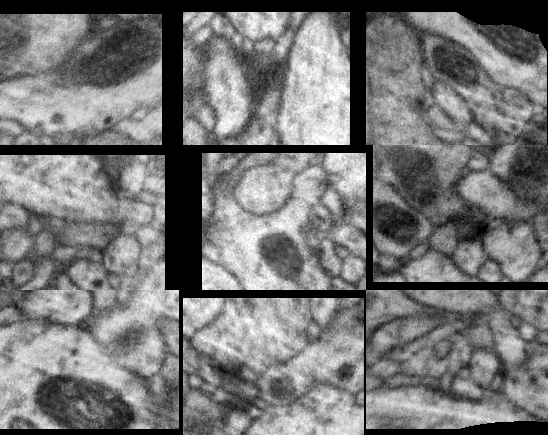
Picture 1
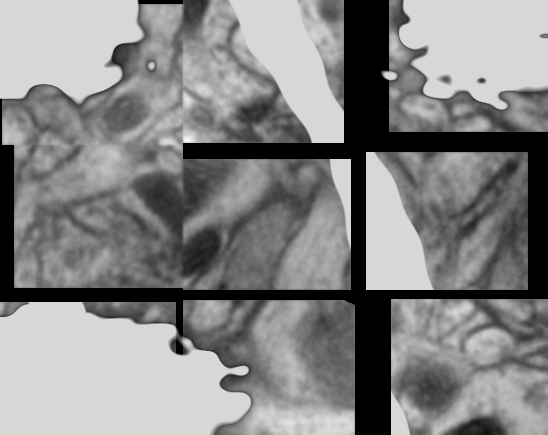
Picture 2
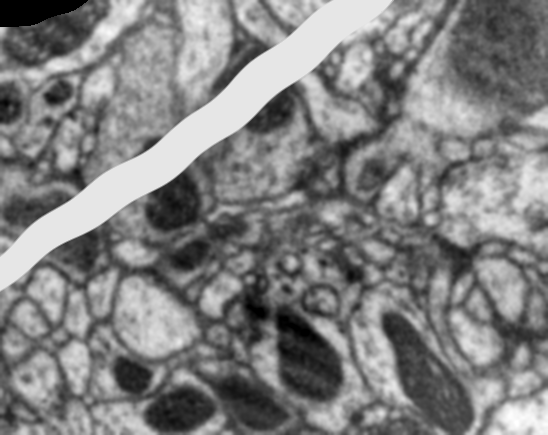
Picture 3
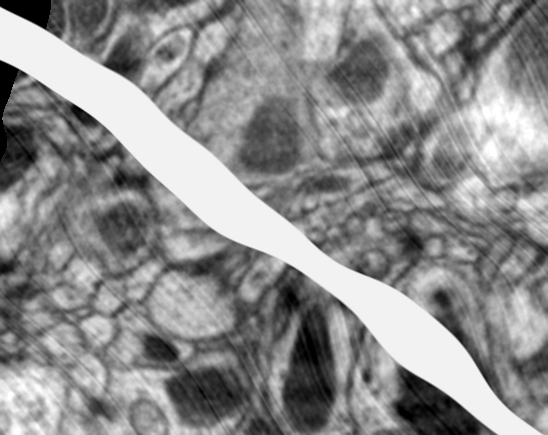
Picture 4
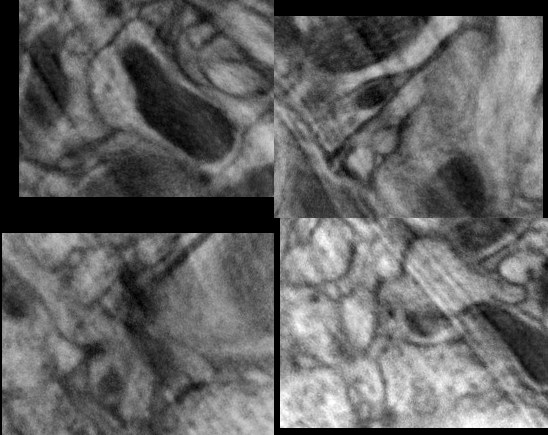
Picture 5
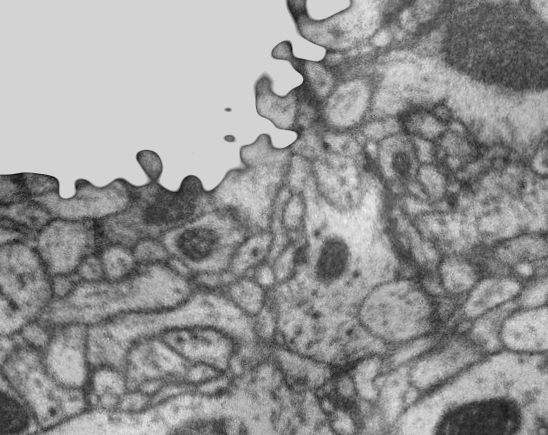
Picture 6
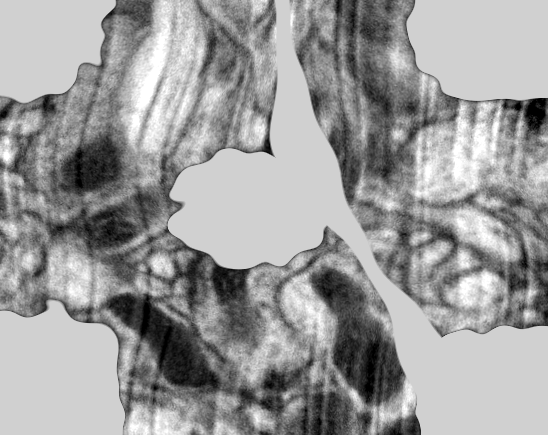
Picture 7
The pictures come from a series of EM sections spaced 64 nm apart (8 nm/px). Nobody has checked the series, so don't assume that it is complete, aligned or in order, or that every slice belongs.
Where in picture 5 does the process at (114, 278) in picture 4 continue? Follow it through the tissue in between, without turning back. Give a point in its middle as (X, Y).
(363, 276)

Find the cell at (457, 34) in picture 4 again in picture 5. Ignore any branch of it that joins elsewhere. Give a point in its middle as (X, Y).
(100, 268)

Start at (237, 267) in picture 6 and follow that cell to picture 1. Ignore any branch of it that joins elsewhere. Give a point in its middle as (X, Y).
(344, 235)

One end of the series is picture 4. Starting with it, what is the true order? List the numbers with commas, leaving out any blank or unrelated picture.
4, 3, 5, 7, 2, 1, 6

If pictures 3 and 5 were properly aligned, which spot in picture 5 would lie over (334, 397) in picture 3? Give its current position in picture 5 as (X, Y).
(55, 132)

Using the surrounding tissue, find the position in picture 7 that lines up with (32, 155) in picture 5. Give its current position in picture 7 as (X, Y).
(226, 385)

